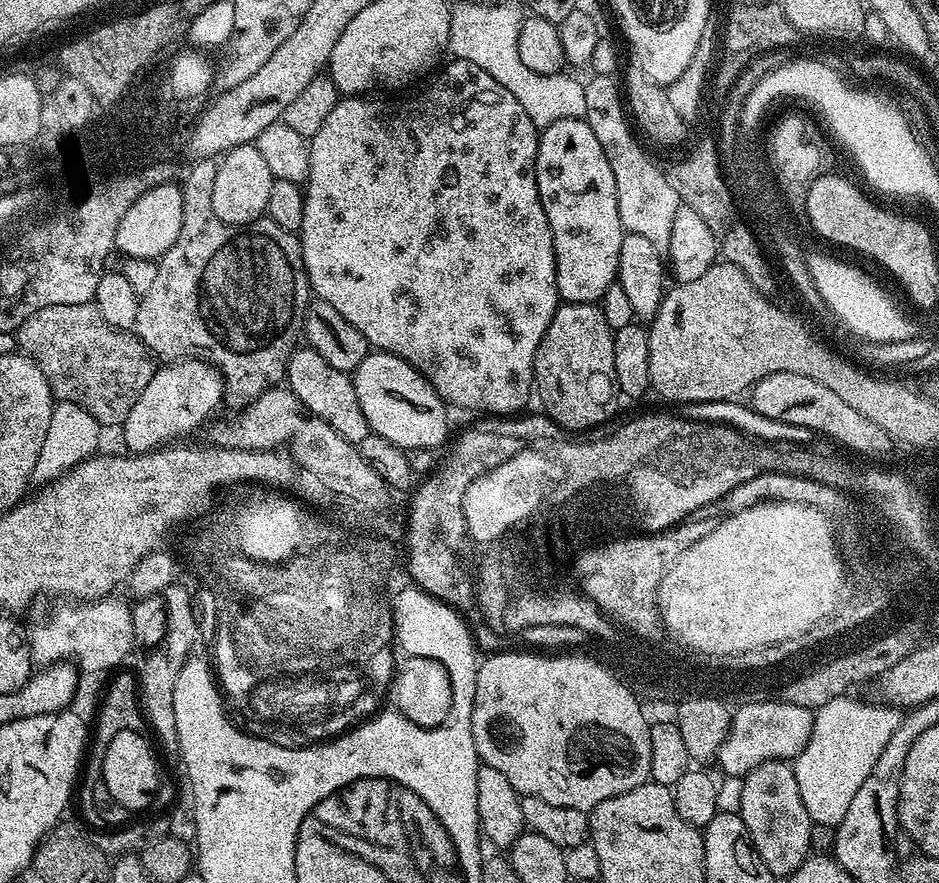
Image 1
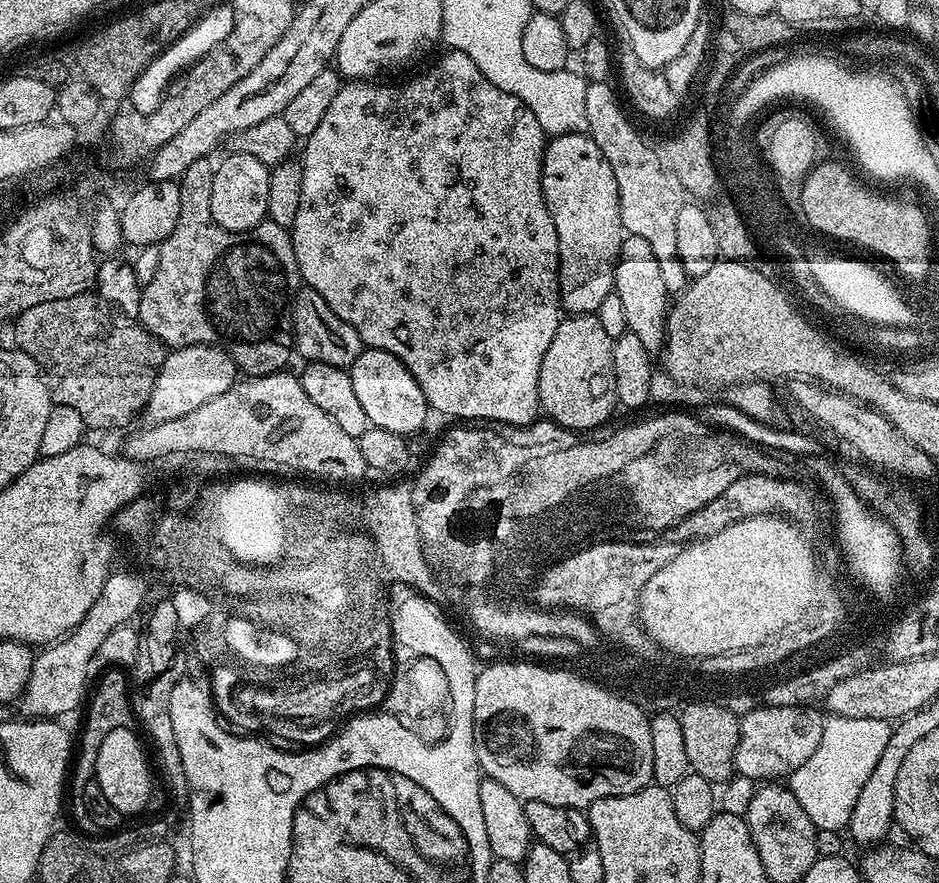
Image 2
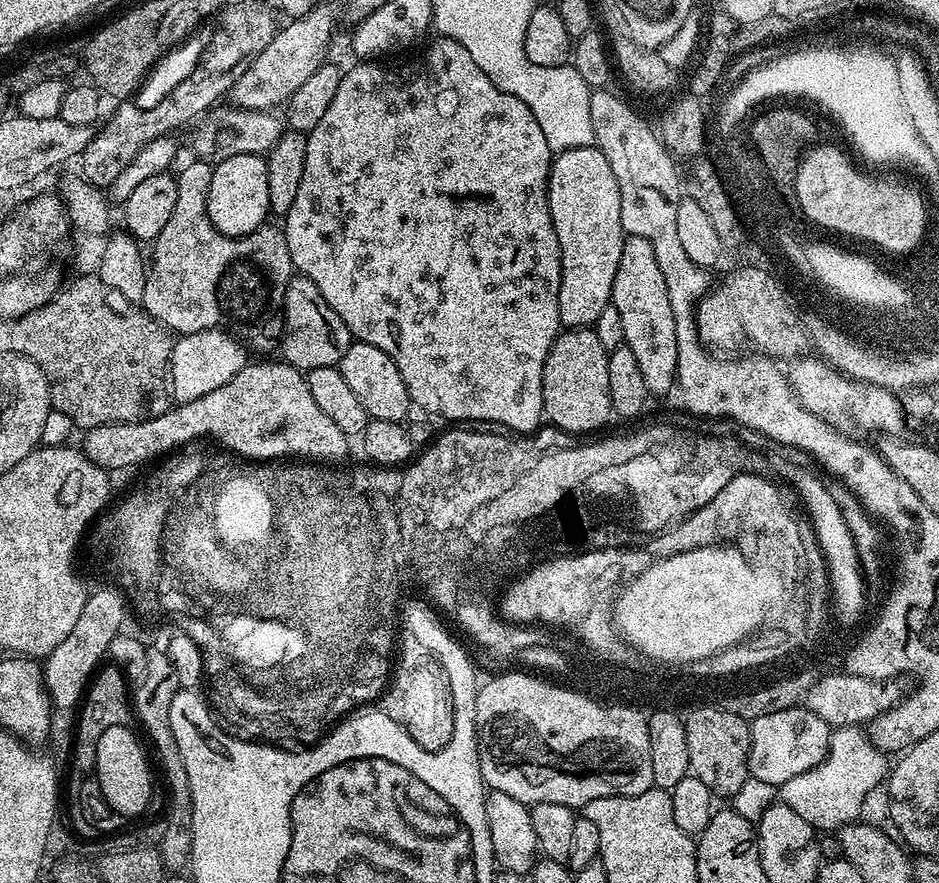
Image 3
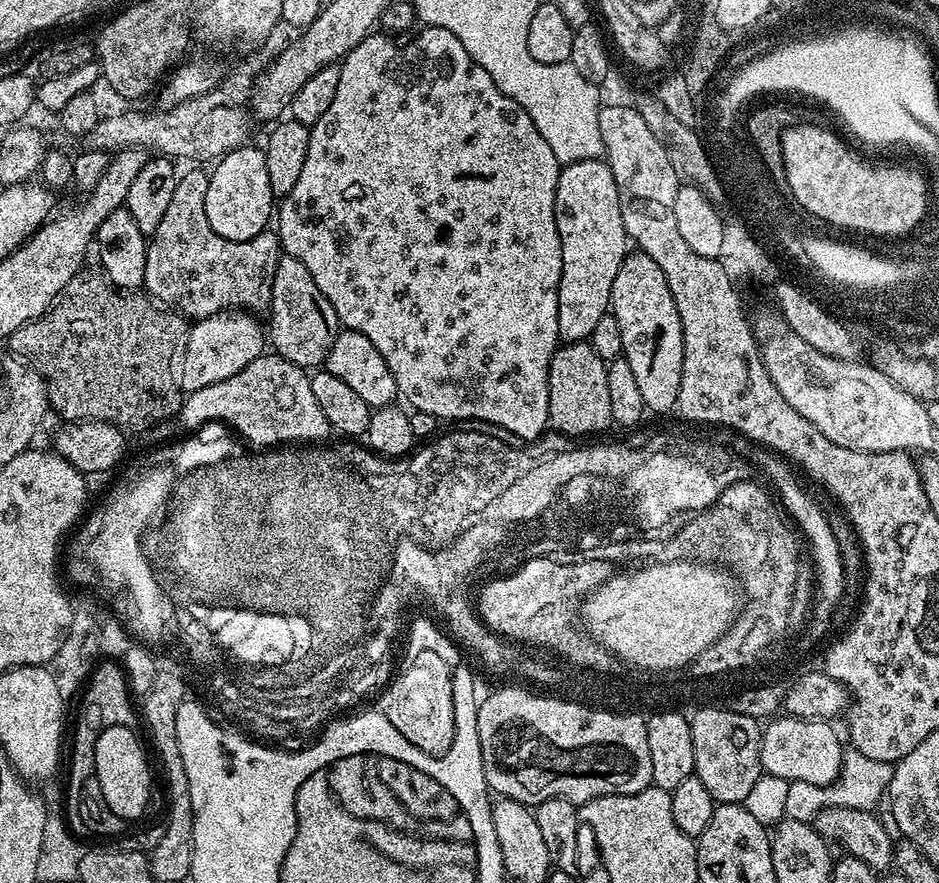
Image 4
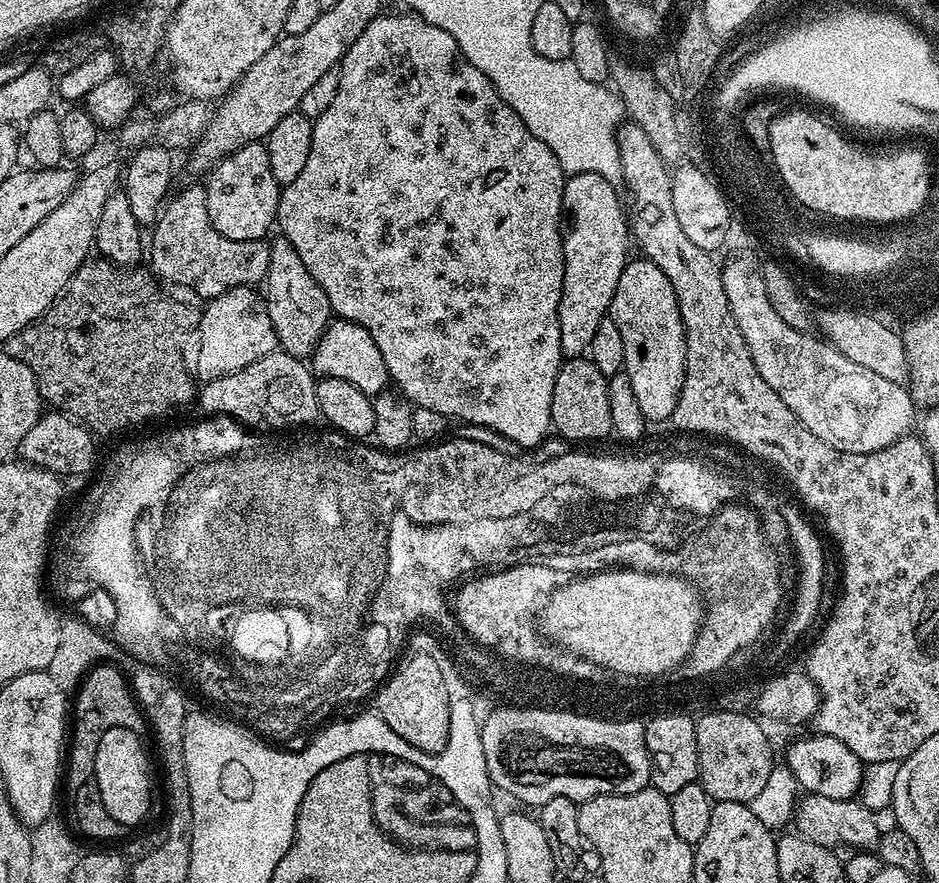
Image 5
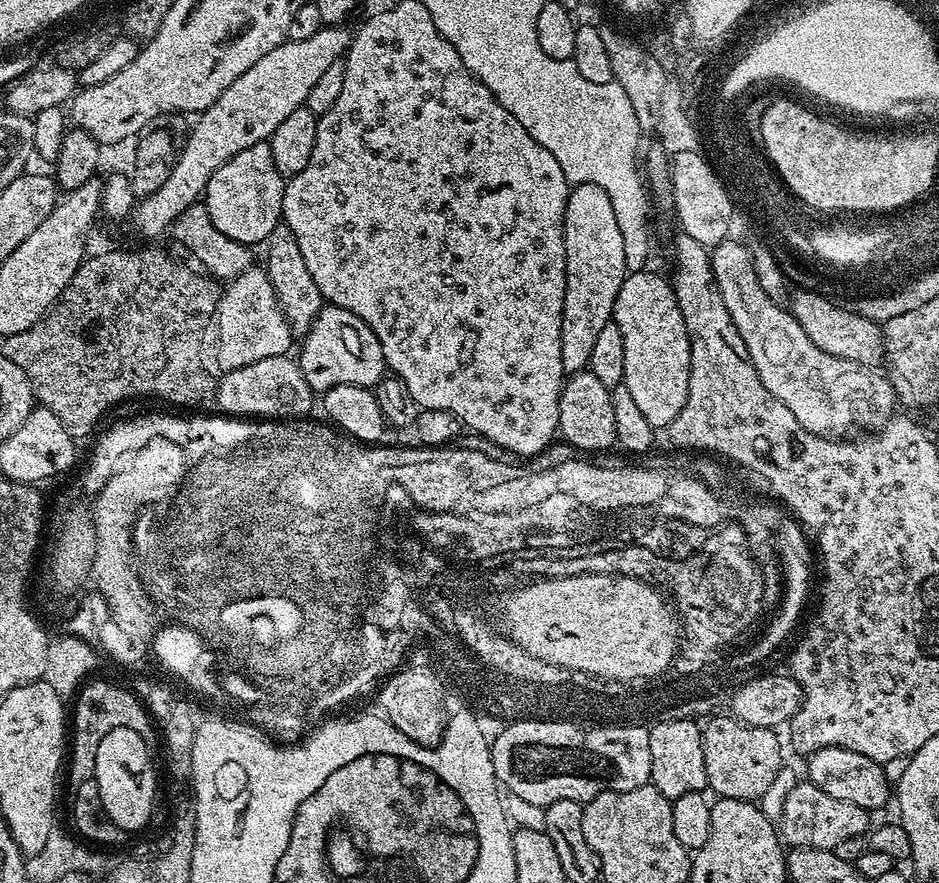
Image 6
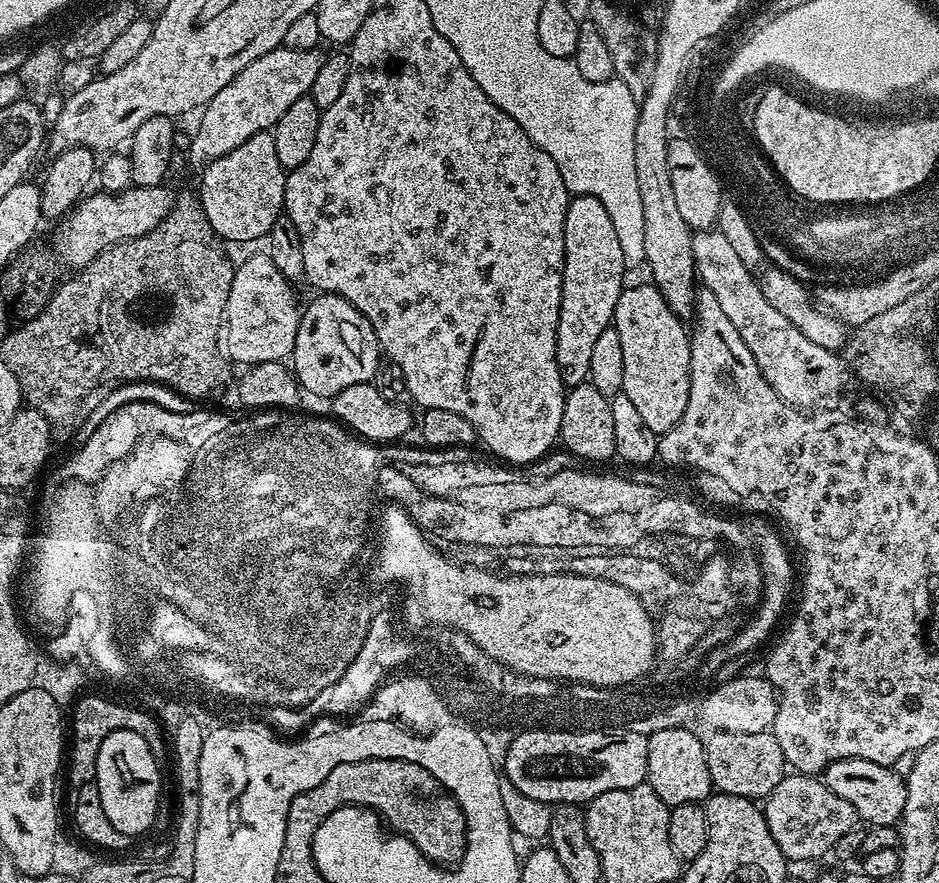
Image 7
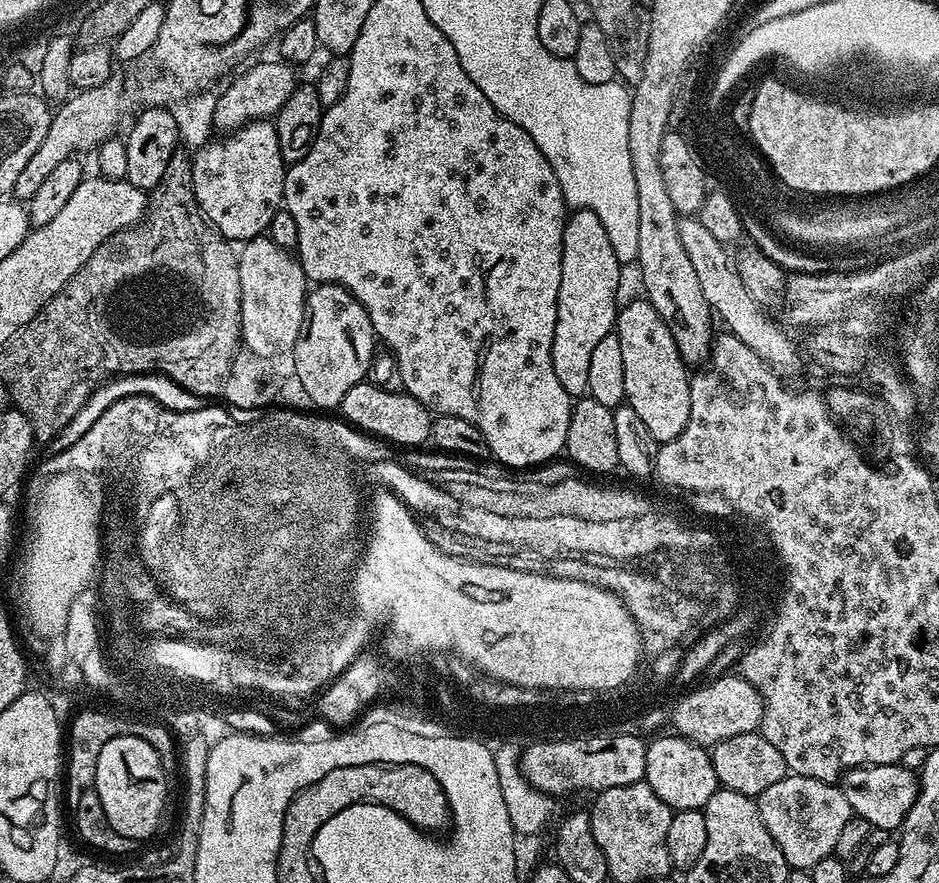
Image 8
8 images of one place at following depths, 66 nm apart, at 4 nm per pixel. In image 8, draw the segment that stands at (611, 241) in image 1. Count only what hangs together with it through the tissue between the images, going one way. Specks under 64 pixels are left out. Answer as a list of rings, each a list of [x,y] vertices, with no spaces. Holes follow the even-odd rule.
[[[577,208],[565,219],[564,237],[562,238],[562,282],[558,286],[558,310],[554,326],[554,342],[552,343],[552,365],[554,375],[573,398],[580,398],[588,391],[590,382],[590,357],[594,346],[598,346],[601,338],[614,331],[618,303],[616,295],[620,292],[620,272],[622,266],[618,258],[614,258],[614,246],[610,246],[610,234],[606,234],[606,226],[602,226],[602,218],[585,208]]]

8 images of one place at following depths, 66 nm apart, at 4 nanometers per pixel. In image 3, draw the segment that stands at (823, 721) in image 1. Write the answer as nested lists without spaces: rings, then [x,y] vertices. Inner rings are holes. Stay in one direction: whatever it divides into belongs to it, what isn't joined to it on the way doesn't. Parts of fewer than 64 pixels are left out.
[[[837,727],[831,733],[823,762],[806,770],[806,774],[798,774],[795,781],[800,787],[798,810],[817,830],[839,830],[844,824],[861,819],[860,811],[868,795],[885,783],[889,771],[889,757],[872,744],[871,736],[863,727]]]

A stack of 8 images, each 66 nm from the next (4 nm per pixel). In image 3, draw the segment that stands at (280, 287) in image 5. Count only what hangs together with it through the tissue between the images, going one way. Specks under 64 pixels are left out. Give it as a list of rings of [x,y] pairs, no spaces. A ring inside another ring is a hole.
[[[293,275],[284,295],[283,359],[301,370],[335,368],[353,343],[351,330],[342,318],[338,318],[338,314],[334,314],[334,310],[330,310],[330,302],[322,298],[318,286],[314,286],[310,278]]]

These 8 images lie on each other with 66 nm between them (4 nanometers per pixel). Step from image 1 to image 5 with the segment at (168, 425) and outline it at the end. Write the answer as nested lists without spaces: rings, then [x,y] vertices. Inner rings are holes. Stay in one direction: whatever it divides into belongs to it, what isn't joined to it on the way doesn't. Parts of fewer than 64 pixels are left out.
[[[255,287],[231,288],[229,292],[223,292],[221,296],[207,301],[208,309],[203,309],[198,325],[198,340],[200,345],[194,348],[194,372],[201,381],[217,380],[219,376],[234,374],[242,370],[242,366],[250,366],[258,358],[265,356],[267,352],[277,351],[276,334],[270,320],[268,306],[263,295],[256,293]]]

